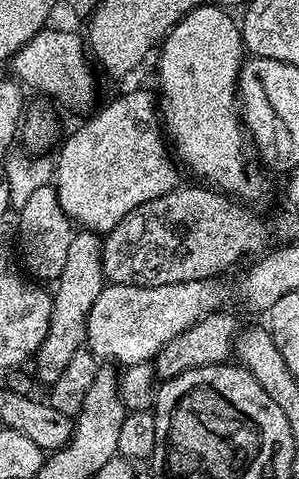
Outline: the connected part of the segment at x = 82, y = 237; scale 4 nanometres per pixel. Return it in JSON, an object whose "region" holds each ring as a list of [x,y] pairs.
{"region":[[[77,229],[72,237],[62,276],[57,278],[56,287],[52,292],[50,328],[47,329],[47,335],[34,355],[34,374],[39,383],[42,381],[44,385],[50,386],[58,380],[63,369],[70,364],[74,352],[80,350],[88,341],[90,308],[94,308],[94,300],[98,300],[106,285],[102,268],[103,247],[101,235],[91,230]]]}

